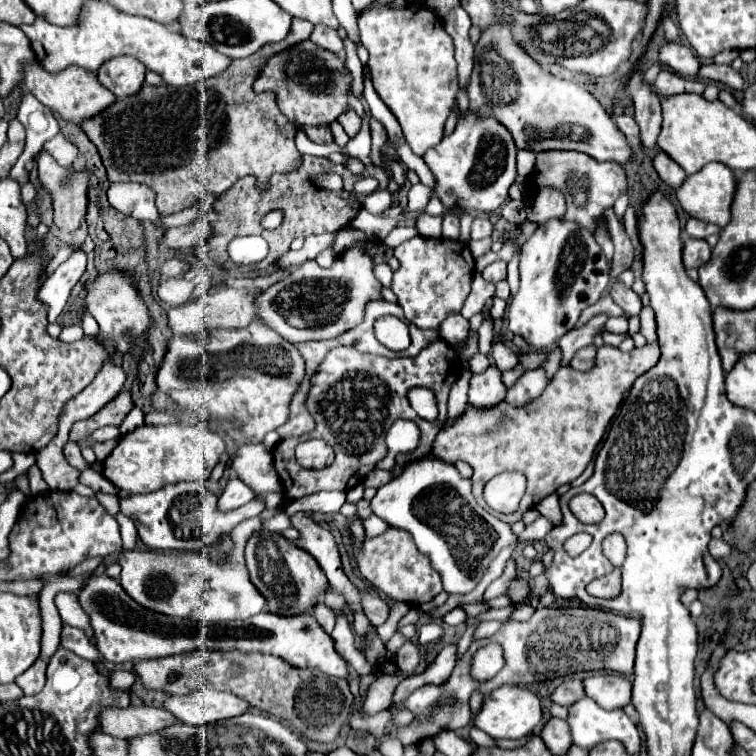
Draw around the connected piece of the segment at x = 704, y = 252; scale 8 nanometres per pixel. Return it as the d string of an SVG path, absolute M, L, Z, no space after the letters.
M688 239L684 243L684 251L682 251L682 261L686 269L698 269L702 267L710 257L710 245L702 239Z

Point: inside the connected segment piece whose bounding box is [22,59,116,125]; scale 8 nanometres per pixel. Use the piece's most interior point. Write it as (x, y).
(76, 94)

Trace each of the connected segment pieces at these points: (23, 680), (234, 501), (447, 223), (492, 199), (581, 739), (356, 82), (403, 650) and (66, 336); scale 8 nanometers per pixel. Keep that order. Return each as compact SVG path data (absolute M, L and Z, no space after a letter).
M38 657L34 661L34 665L18 677L16 685L24 691L24 695L36 695L38 691L42 691L44 681L46 681L46 667L48 667L46 661L42 657Z
M230 479L224 493L220 495L218 499L218 507L222 511L228 511L232 507L240 507L248 501L252 501L256 497L256 493L244 483L244 481L238 481L238 479Z
M446 213L444 215L444 223L442 223L442 237L444 239L458 239L460 235L460 219L454 213Z
M472 113L460 115L454 133L450 137L444 137L434 149L428 149L424 155L424 161L434 175L434 185L432 187L428 187L424 183L412 185L412 189L408 191L408 211L422 211L432 197L438 197L440 203L444 205L444 209L448 209L448 211L462 209L462 211L492 213L492 211L500 209L502 203L508 199L508 189L516 179L516 145L512 141L510 133L506 133L506 129L502 129L502 125L498 125L498 121L494 121L490 117L478 119Z
M584 697L570 705L568 711L570 735L578 747L590 749L602 741L616 739L626 747L628 753L638 753L642 745L638 727L622 709L608 711L590 697Z
M350 39L343 40L346 54L346 67L353 77L352 91L356 97L360 97L363 92L363 66L357 55L357 48Z
M404 643L400 647L400 653L398 653L398 665L400 665L400 671L404 677L410 677L414 675L414 669L420 661L420 649L414 645L414 643Z
M70 325L70 327L64 327L62 329L62 333L60 333L60 339L62 341L78 341L78 339L82 339L82 335L84 335L84 331L82 331L82 325Z

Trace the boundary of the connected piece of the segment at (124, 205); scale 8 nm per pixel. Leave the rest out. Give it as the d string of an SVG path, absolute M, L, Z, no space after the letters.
M112 183L108 189L108 203L122 215L156 221L154 191L140 183Z

